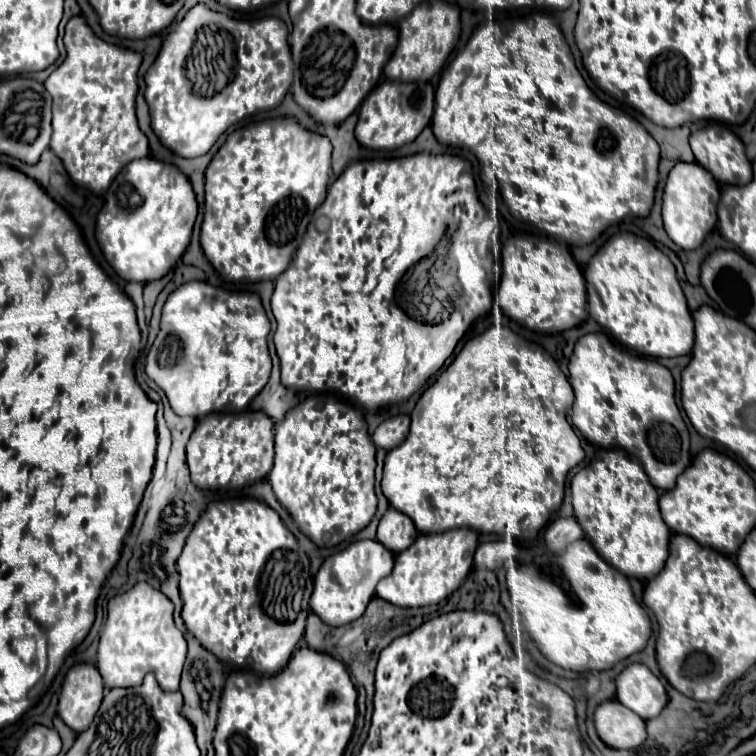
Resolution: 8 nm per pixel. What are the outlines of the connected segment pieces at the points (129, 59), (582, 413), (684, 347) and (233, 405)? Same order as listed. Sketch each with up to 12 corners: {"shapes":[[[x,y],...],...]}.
{"shapes":[[[81,15],[49,75],[51,149],[105,191],[149,155],[135,117],[141,55]],[[603,333],[575,343],[571,423],[673,489],[691,463],[675,383]],[[617,233],[589,261],[589,315],[645,357],[693,349],[673,263]],[[175,289],[145,373],[181,417],[271,375],[259,295]]]}

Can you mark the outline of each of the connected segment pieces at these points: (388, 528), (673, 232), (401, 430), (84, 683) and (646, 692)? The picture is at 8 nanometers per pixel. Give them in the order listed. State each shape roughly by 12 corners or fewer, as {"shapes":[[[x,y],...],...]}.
{"shapes":[[[389,507],[377,527],[377,541],[393,553],[417,537],[413,521]],[[677,163],[663,193],[671,241],[695,251],[717,223],[719,185]],[[397,415],[375,429],[377,447],[391,451],[405,441],[409,417]],[[71,667],[57,715],[75,733],[95,719],[103,701],[101,673]],[[649,667],[617,677],[617,701],[649,721],[667,691]]]}

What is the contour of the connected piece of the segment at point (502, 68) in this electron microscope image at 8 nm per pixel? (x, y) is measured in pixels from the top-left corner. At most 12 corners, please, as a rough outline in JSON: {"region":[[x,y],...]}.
{"region":[[551,17],[483,23],[431,129],[515,219],[589,245],[655,201],[659,145]]}

